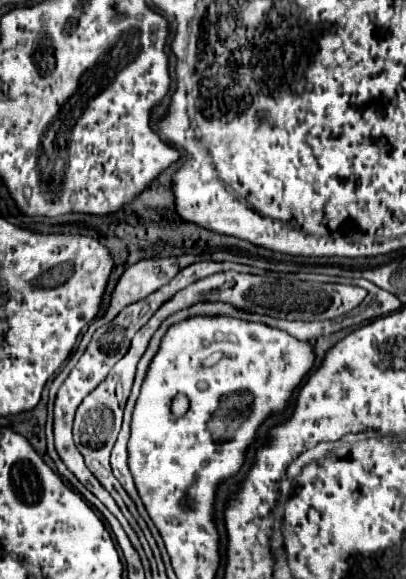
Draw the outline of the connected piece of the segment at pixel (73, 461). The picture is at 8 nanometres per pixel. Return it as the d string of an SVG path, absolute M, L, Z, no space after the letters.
M195 262L195 264L187 266L187 268L183 268L169 284L165 284L163 288L159 288L157 292L153 292L151 296L147 296L147 298L143 298L143 300L139 300L139 302L133 302L133 304L127 306L115 320L111 320L109 324L101 326L101 328L93 334L91 344L87 346L85 354L79 358L77 366L71 370L71 374L67 376L67 380L63 382L63 386L59 388L59 394L57 394L57 400L55 400L55 448L57 448L57 452L59 452L59 458L61 458L61 460L65 462L65 466L77 476L77 480L79 480L87 490L91 490L91 492L109 508L109 512L113 512L115 518L121 520L121 524L123 524L125 528L127 528L127 522L125 522L119 506L117 506L115 500L111 498L111 494L99 484L99 480L89 472L89 468L87 468L85 462L83 462L81 452L75 448L73 434L71 434L75 410L79 408L79 404L83 402L83 398L85 398L89 392L93 392L93 390L107 378L109 368L113 368L113 364L125 356L125 352L129 350L129 344L131 344L131 338L135 336L135 332L137 332L143 324L147 324L147 320L157 312L157 308L159 308L163 302L167 302L169 298L173 298L179 290L183 290L183 286L189 286L189 284L193 284L193 282L205 278L205 276L211 276L211 274L217 274L217 272L223 272L223 270L245 270L245 268L247 268L249 272L253 270L251 266L243 266L243 264L235 264L235 262Z

